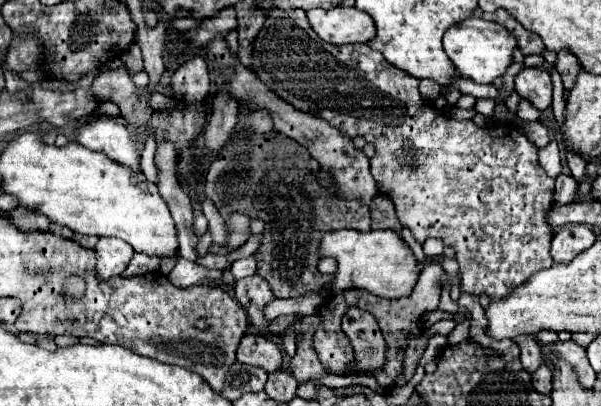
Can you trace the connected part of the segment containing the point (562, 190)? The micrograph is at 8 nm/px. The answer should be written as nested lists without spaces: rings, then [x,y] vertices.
[[[561,174],[555,180],[555,206],[565,206],[575,202],[577,198],[581,198],[579,190],[577,190],[577,182],[573,176],[565,176]]]

